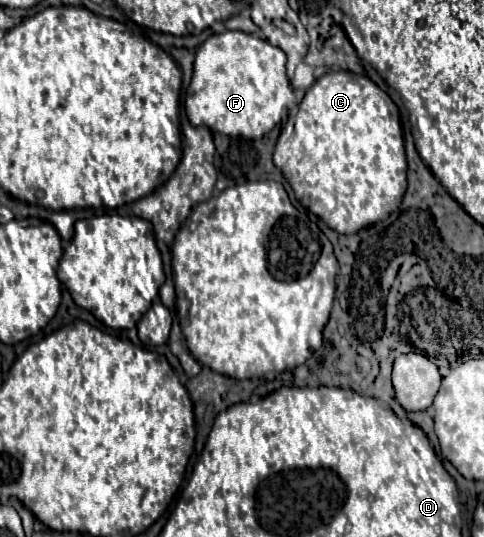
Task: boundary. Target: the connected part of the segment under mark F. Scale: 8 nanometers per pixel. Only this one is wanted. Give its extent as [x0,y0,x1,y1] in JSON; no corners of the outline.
[186,31,294,139]

